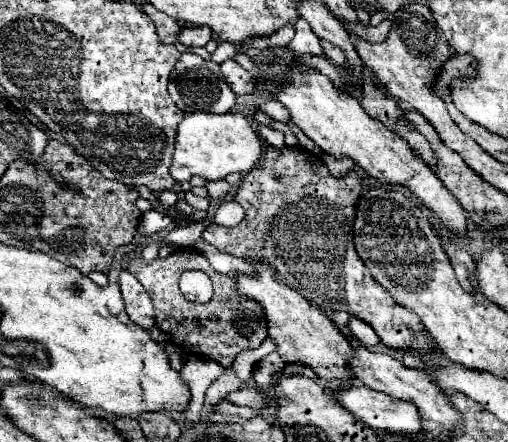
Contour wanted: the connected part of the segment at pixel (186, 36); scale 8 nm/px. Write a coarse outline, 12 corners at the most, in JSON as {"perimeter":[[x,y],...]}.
{"perimeter":[[182,25],[178,41],[184,45],[206,45],[212,31],[206,25]]}

